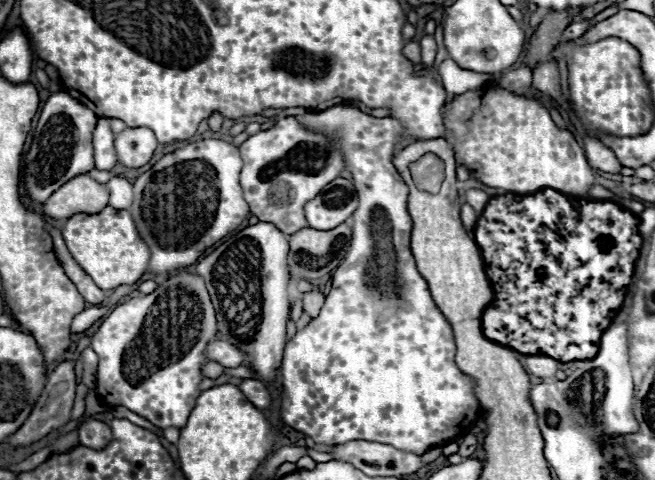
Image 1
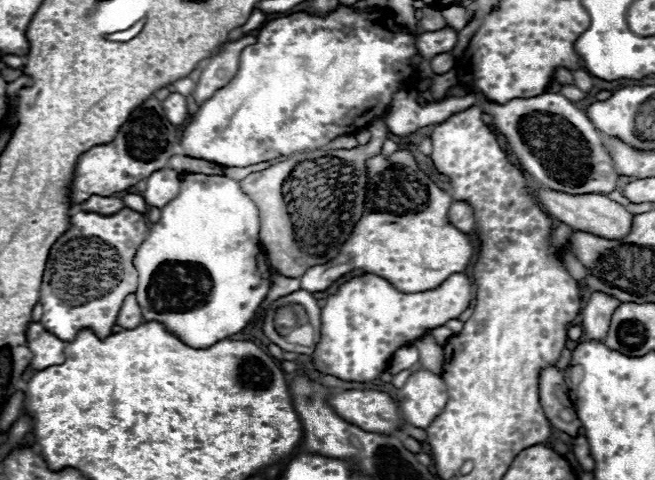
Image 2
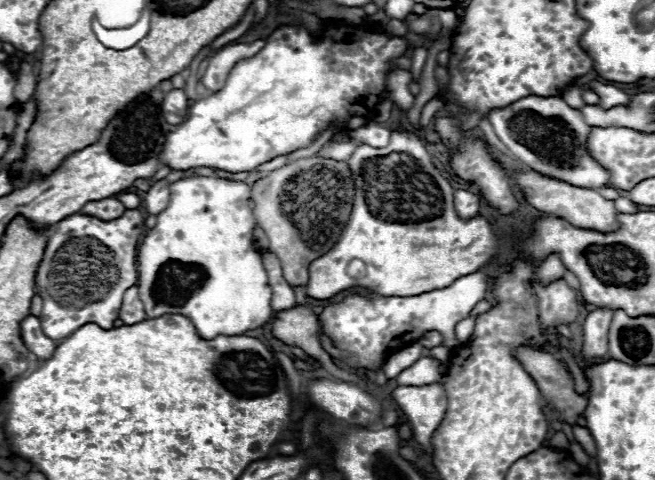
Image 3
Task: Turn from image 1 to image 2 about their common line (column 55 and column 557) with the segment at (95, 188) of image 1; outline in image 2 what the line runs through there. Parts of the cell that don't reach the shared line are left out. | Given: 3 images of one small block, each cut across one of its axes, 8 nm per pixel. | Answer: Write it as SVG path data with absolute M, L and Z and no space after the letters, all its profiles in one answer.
M538 188L536 196L542 204L542 208L558 218L560 222L566 222L568 226L572 226L574 230L586 230L588 234L600 236L600 238L624 238L626 234L630 234L632 230L632 220L634 214L630 214L622 204L612 202L610 198L602 196L602 194L584 194L584 196L570 196L570 194L558 194L554 190L544 190Z

